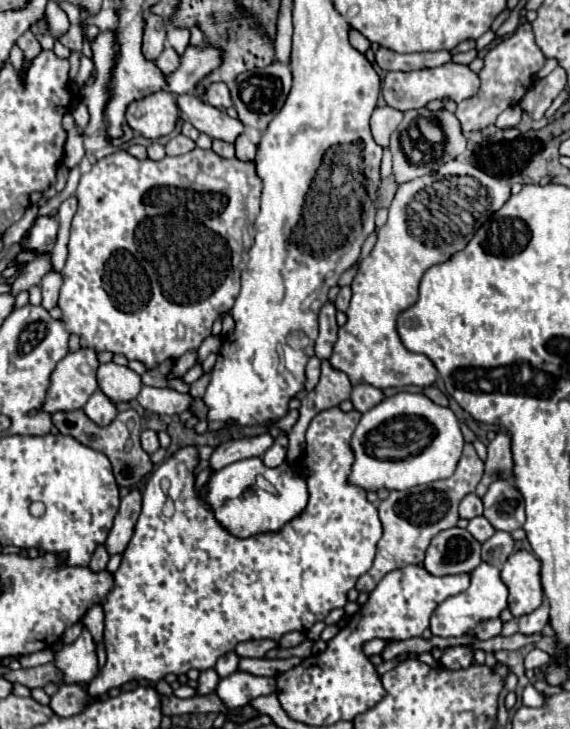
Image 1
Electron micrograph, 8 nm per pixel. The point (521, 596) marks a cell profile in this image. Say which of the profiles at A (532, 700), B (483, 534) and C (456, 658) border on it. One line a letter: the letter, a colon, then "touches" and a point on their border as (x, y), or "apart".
A: apart
B: apart
C: apart

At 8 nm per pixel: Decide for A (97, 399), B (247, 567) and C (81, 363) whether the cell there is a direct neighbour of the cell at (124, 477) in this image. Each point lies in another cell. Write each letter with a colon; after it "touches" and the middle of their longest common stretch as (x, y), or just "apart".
A: touches (96, 423)
B: touches (149, 476)
C: touches (66, 411)

